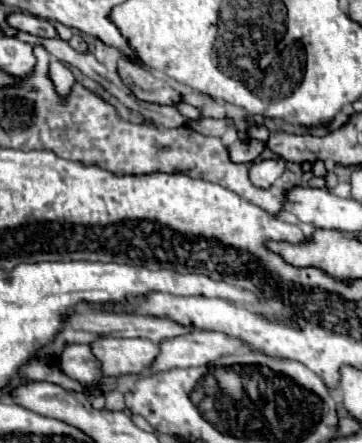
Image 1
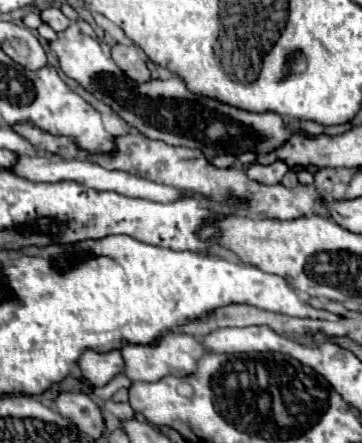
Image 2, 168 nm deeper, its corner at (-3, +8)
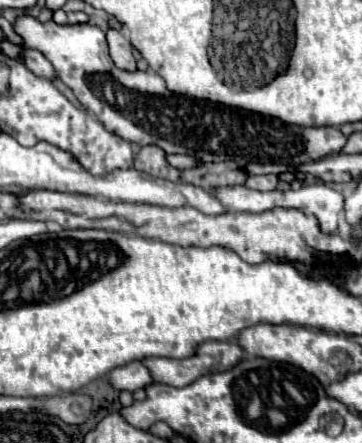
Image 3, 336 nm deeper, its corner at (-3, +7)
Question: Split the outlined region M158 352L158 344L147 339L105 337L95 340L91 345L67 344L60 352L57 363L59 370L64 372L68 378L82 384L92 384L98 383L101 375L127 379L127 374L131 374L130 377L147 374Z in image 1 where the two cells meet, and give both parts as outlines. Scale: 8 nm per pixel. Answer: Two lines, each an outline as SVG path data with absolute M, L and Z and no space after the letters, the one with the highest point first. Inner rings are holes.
M99 338L90 348L103 376L123 379L127 379L127 374L130 377L147 374L159 352L158 344L143 338Z
M67 344L58 356L59 370L82 384L98 383L102 372L90 345Z

